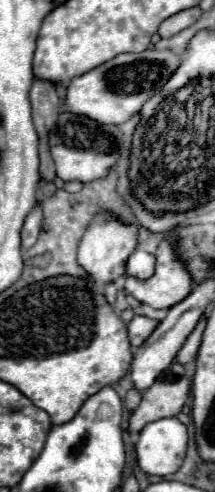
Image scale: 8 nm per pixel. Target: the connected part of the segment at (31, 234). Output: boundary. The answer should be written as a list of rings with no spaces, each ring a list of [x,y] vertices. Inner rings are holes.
[[[40,203],[34,205],[34,209],[28,213],[26,221],[24,221],[24,229],[22,229],[22,251],[30,249],[38,235],[40,235],[40,229],[42,229],[42,207]]]

